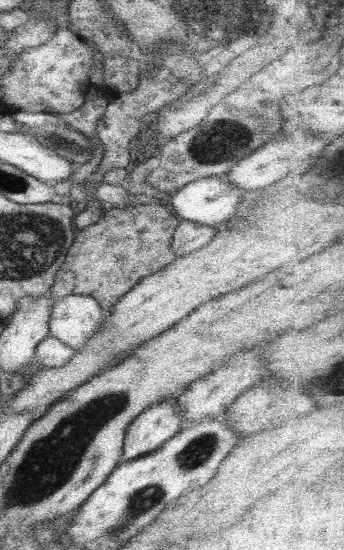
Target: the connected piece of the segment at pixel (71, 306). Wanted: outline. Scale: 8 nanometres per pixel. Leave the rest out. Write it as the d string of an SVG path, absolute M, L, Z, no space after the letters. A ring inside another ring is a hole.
M65 295L54 300L49 314L48 335L69 349L81 349L103 321L99 304L87 295Z

